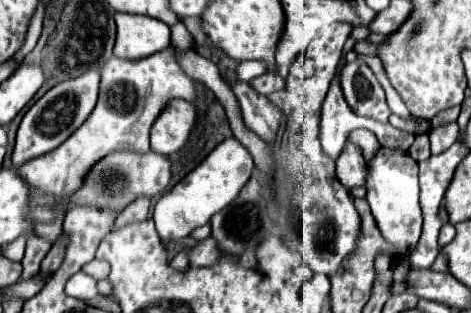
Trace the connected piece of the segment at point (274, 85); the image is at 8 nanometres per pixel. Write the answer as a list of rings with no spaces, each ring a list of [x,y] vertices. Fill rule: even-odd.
[[[265,72],[265,74],[257,76],[257,78],[253,78],[249,84],[251,84],[259,94],[267,96],[267,94],[271,94],[271,92],[281,90],[281,88],[285,86],[285,80],[283,80],[277,72]]]

